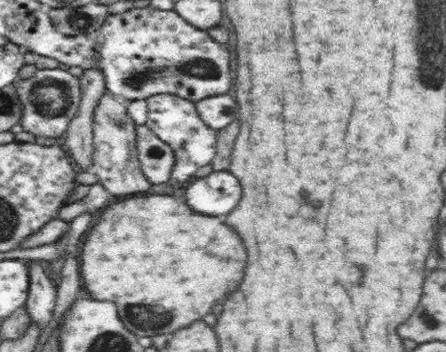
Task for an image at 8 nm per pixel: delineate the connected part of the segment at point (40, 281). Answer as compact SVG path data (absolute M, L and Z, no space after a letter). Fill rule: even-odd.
M30 260L29 273L30 290L24 312L26 312L26 316L31 314L31 318L35 322L39 322L41 326L47 326L53 316L53 308L55 308L56 287L38 261Z

